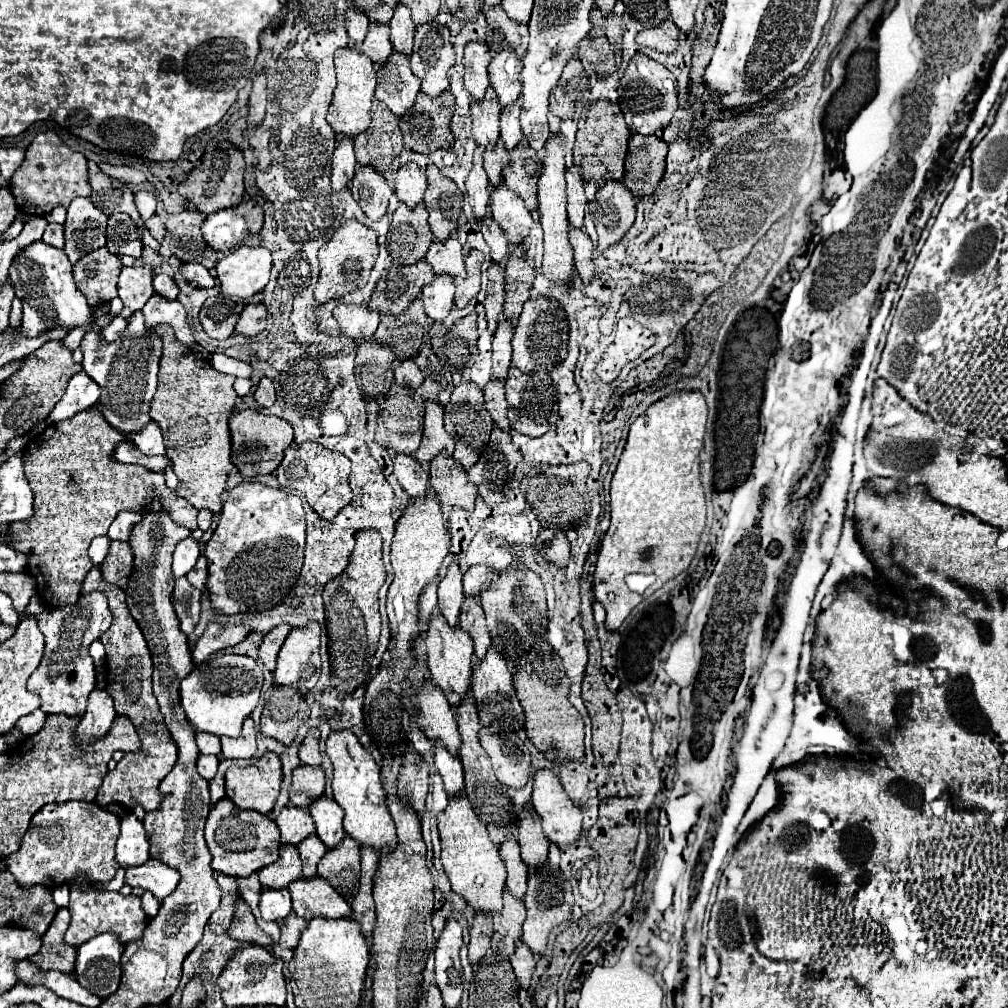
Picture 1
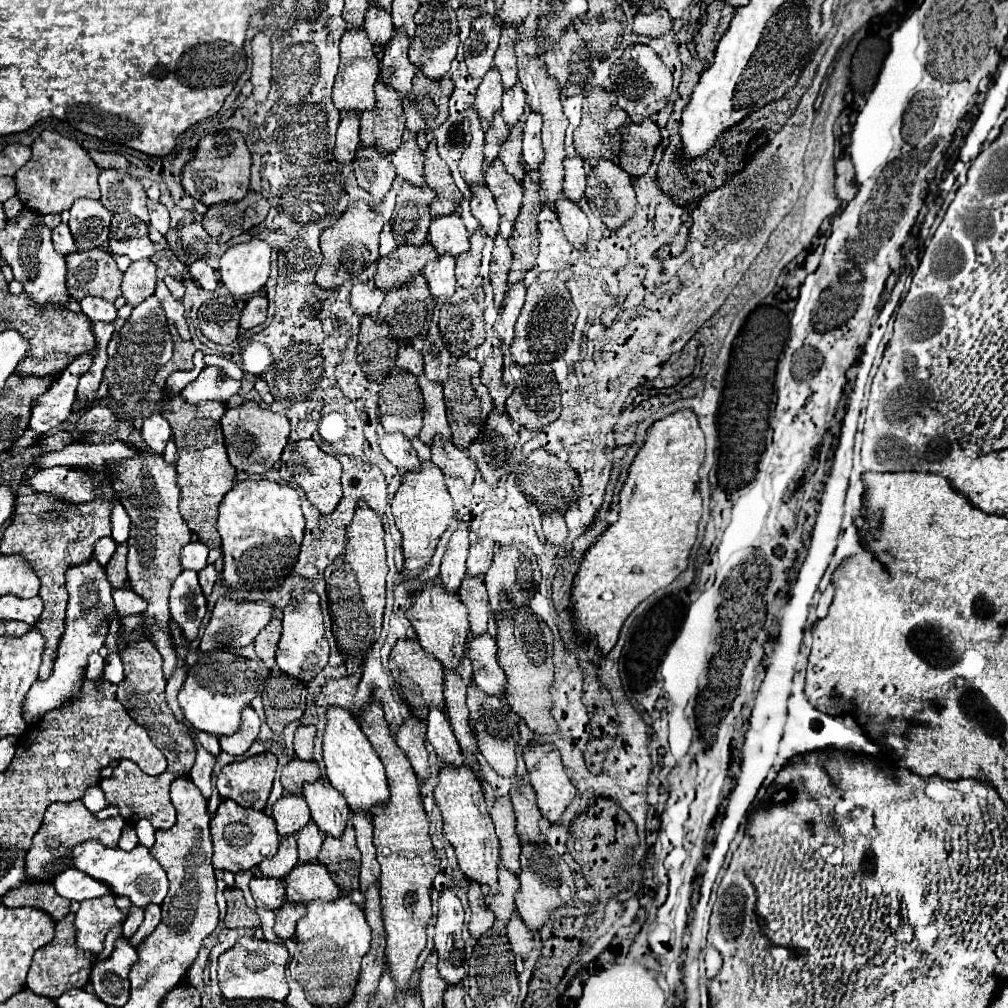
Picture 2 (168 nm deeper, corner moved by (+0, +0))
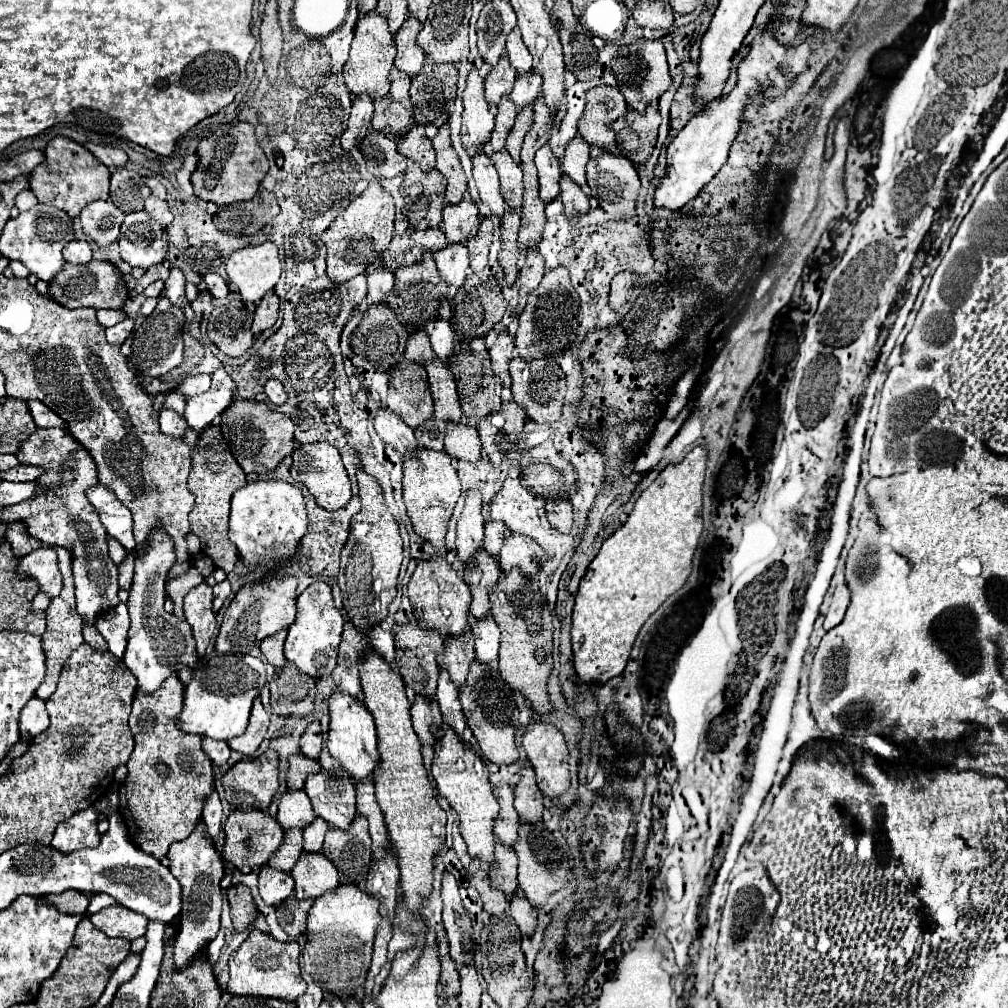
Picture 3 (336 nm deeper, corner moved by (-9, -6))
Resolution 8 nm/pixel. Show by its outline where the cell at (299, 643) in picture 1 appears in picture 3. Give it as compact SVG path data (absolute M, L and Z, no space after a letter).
M316 581L296 601L296 621L288 629L288 637L284 643L284 657L294 663L302 673L320 679L334 671L338 659L338 645L342 633L342 617L334 607L332 591L326 583Z

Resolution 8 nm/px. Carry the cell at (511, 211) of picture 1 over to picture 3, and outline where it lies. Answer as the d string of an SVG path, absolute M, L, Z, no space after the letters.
M506 149L494 153L492 163L494 163L494 167L498 171L498 177L500 177L500 193L502 193L502 197L506 199L508 207L514 213L520 213L520 209L522 209L522 191L524 191L520 165L516 165L512 161L512 157L508 155Z

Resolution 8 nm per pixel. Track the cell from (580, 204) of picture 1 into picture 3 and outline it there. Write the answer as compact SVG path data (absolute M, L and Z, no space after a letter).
M576 137L566 145L564 157L562 157L562 171L576 183L586 183L586 165L590 161L590 145L582 141L582 137Z

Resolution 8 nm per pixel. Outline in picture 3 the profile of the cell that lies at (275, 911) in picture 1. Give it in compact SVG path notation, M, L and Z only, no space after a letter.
M266 865L260 871L258 889L260 889L260 897L264 899L266 905L280 905L282 901L286 901L292 895L294 879L290 877L290 873L282 873L282 871L270 869Z

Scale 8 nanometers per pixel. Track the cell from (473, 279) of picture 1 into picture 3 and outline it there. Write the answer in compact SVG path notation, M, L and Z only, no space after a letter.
M476 237L470 243L466 243L466 247L468 247L468 253L470 253L470 267L472 267L472 271L480 273L486 267L486 263L488 263L490 243L486 243L484 237Z

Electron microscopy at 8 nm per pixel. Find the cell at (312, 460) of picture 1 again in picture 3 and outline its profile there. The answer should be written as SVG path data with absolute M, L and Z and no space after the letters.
M312 443L312 445L300 445L298 449L294 449L292 453L292 467L290 467L290 475L296 483L302 483L304 487L308 487L308 491L314 495L316 503L326 509L326 511L336 511L342 509L344 505L350 503L350 479L348 473L342 465L340 453L328 445L328 443Z

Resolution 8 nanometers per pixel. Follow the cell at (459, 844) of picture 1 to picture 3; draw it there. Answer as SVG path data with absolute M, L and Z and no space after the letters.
M434 729L436 745L434 745L434 763L432 775L436 779L436 787L440 797L444 797L450 807L458 813L460 833L468 845L468 853L474 859L480 859L488 865L494 863L494 823L498 817L498 801L492 795L492 785L488 775L484 775L478 765L482 765L482 757L474 753L472 747L464 745L458 737L454 737L452 729Z

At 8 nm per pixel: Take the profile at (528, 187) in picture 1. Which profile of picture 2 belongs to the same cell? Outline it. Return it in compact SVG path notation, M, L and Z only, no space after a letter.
M521 117L517 121L517 125L513 125L509 129L509 137L505 139L505 143L501 145L501 151L499 151L499 159L505 163L507 171L517 179L517 181L523 181L523 159L521 159L521 139L523 139L523 125L525 125L525 119Z

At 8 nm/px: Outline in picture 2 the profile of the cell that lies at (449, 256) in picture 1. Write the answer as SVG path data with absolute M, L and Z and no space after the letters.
M459 213L441 215L431 221L429 241L435 245L437 253L451 253L453 257L469 251L469 231L463 225Z

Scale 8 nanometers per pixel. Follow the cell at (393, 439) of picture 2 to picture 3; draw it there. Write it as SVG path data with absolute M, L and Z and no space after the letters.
M388 409L378 411L374 419L374 429L380 435L380 439L392 445L400 455L408 455L418 447L414 431L398 417L398 413L392 413Z

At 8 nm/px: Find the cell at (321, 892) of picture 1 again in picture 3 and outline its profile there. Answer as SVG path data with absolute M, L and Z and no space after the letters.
M302 853L290 875L296 883L294 895L298 899L316 899L340 885L338 871L324 853Z

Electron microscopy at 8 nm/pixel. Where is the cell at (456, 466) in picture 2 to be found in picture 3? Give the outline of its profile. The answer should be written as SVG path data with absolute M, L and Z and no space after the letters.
M448 425L446 437L444 437L444 451L458 459L458 461L468 461L470 465L476 465L480 461L480 439L476 427L468 425Z

